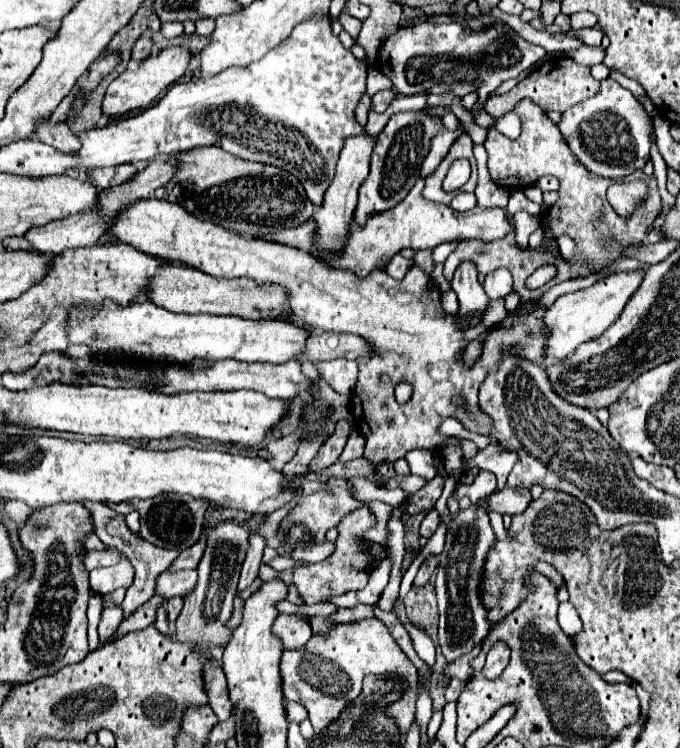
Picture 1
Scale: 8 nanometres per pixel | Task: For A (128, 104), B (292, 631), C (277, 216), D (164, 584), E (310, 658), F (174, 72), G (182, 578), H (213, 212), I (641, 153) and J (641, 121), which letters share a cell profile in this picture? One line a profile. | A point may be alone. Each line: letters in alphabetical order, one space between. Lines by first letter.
A F
B
C H
D G
E
I J

